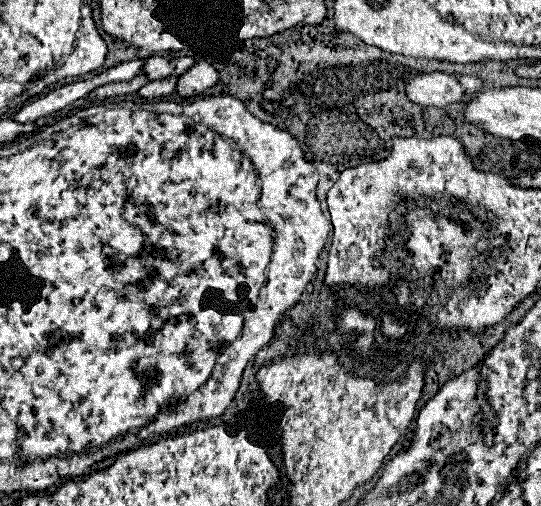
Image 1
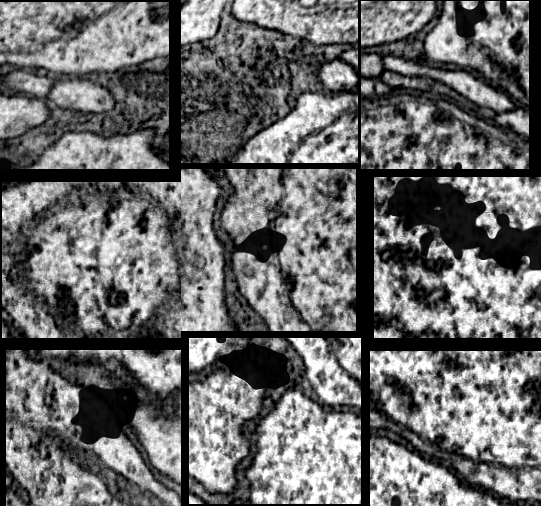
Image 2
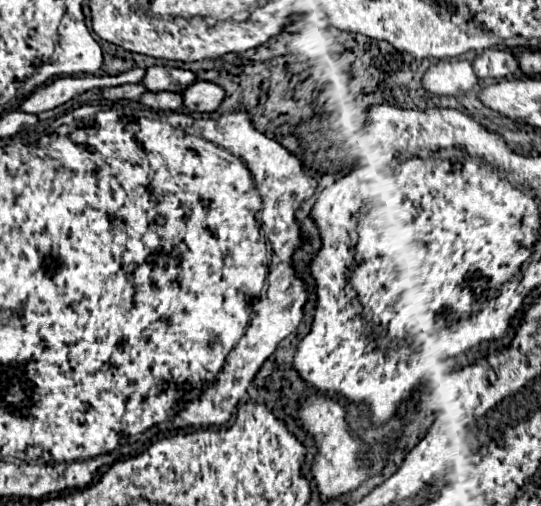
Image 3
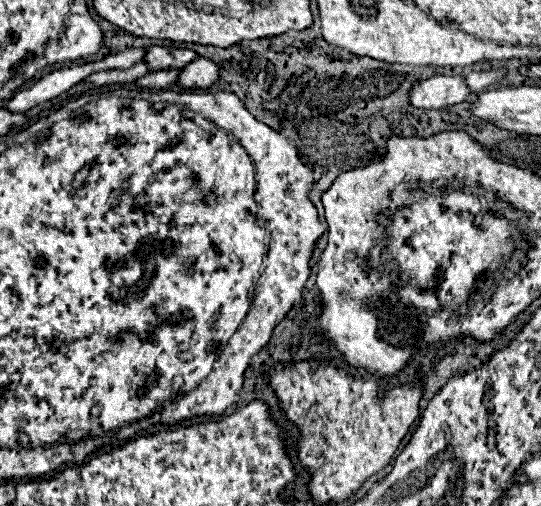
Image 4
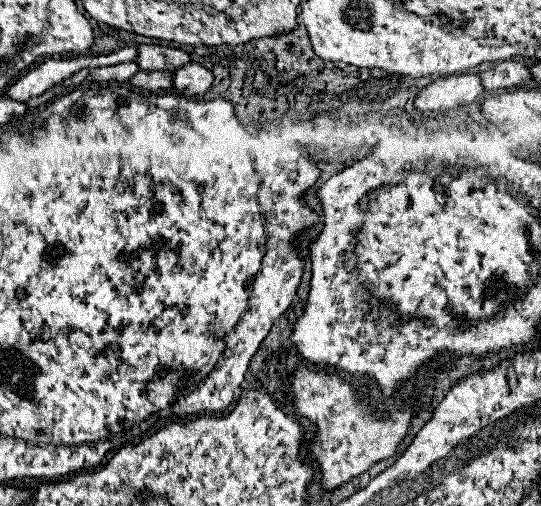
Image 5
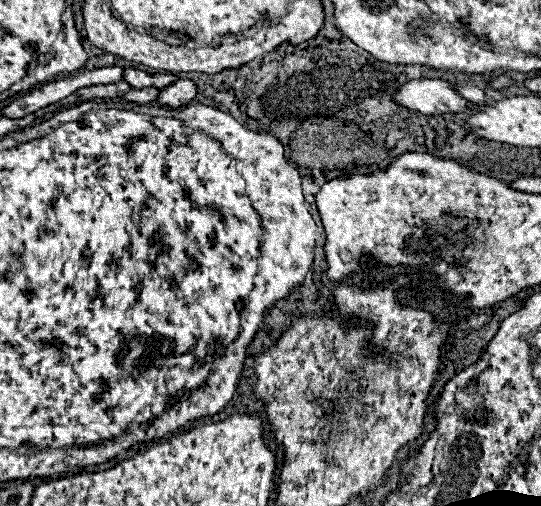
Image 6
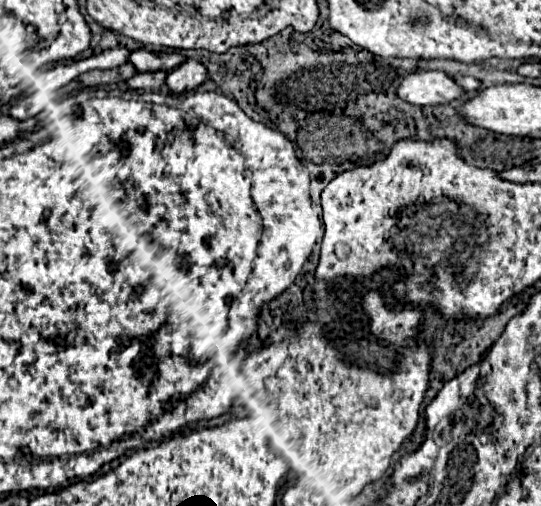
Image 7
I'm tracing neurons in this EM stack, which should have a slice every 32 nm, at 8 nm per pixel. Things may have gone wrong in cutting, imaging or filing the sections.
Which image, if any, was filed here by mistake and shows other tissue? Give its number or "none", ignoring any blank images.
none

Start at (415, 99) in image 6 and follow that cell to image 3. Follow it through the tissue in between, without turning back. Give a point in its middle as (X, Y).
(444, 78)

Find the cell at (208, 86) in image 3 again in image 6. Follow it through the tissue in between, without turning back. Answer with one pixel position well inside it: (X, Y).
(175, 97)

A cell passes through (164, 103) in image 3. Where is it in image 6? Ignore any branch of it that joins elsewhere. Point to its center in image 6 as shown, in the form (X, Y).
(138, 97)

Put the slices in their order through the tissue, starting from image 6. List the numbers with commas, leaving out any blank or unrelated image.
6, 7, 1, 4, 2, 5, 3

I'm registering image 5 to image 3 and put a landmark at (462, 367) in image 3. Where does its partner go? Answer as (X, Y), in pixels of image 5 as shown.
(485, 372)

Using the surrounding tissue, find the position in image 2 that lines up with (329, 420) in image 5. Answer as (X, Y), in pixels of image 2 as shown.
(221, 420)

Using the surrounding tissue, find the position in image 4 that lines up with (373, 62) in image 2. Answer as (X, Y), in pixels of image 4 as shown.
(157, 53)

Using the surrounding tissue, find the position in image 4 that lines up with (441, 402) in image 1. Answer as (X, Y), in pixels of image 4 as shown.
(445, 402)

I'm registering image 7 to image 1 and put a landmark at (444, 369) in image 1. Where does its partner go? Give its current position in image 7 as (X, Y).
(445, 364)

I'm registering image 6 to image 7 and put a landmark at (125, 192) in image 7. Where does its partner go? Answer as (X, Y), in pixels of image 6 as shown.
(132, 189)

